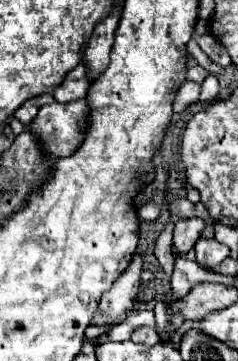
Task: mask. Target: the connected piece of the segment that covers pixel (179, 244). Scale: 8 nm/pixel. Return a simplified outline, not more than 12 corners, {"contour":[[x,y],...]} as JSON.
{"contour":[[182,218],[174,228],[176,250],[194,248],[202,218]]}

